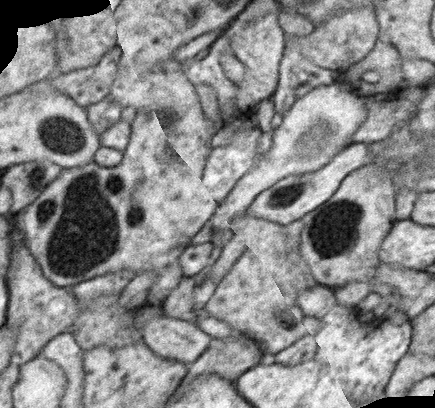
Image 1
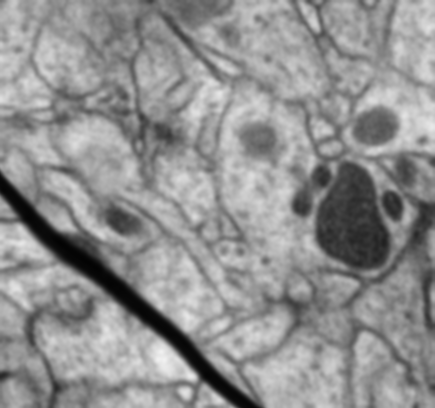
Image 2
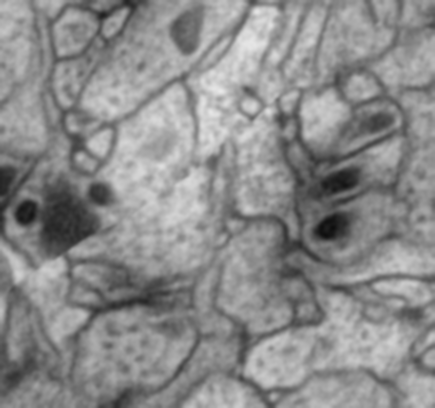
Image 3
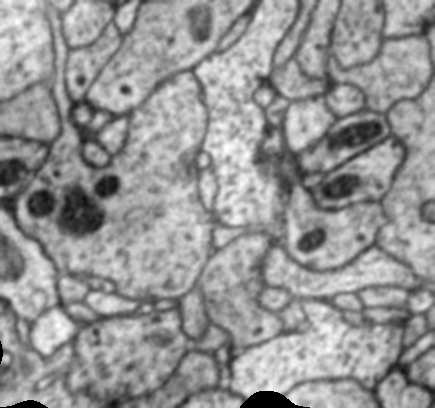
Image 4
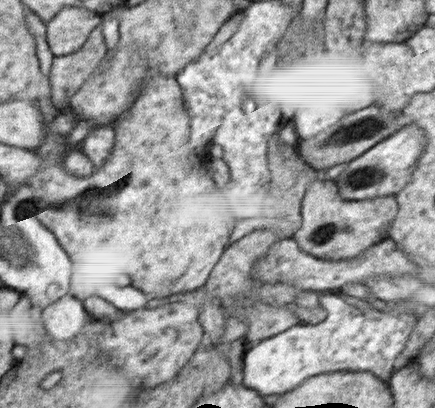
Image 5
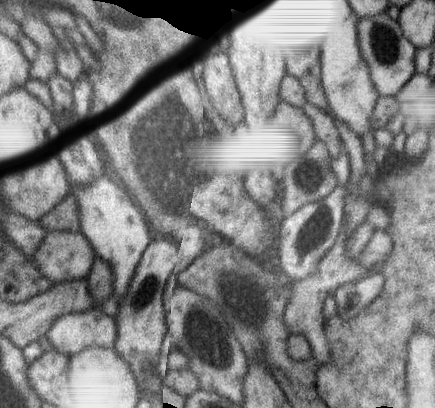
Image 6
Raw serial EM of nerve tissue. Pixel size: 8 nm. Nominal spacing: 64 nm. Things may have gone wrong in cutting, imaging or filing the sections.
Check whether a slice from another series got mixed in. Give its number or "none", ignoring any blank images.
6

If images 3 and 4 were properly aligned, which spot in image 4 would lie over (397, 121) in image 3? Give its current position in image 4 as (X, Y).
(385, 131)

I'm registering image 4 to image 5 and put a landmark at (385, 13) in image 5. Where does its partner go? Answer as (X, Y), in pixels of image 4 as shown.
(400, 5)

